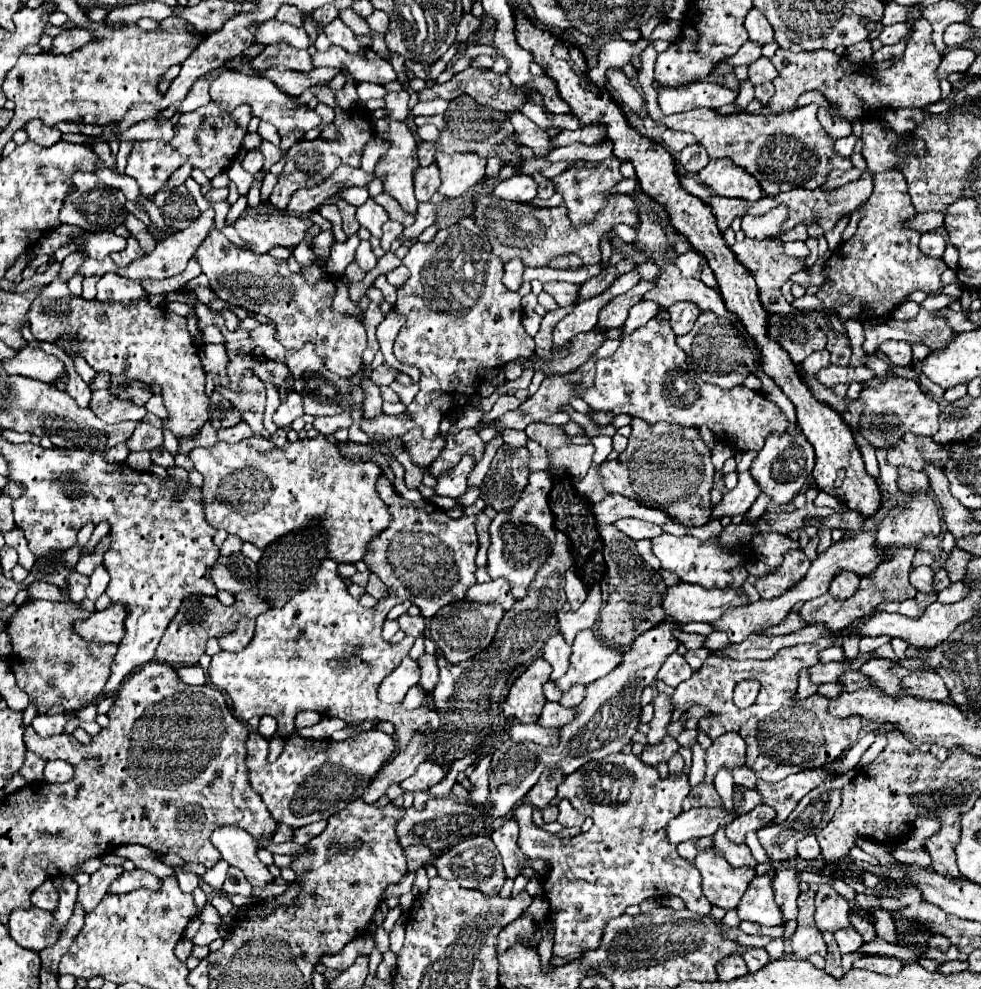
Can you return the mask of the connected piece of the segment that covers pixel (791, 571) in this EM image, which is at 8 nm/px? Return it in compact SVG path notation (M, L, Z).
M802 550L786 552L784 564L774 574L768 574L768 576L756 580L756 590L758 590L760 598L772 600L772 598L782 596L786 590L796 586L806 576L810 564L812 562L806 558L806 554Z

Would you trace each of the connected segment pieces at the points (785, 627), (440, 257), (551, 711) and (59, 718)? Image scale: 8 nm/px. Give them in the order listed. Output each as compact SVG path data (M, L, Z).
M792 608L786 620L782 620L782 622L780 622L780 624L776 624L776 626L770 626L770 628L762 630L762 634L766 634L766 636L774 636L774 634L796 632L798 628L802 628L802 620L798 618L798 610L794 610L794 608Z
M462 218L450 228L440 230L432 242L416 242L404 256L402 264L408 266L412 274L408 282L398 288L398 300L394 304L394 310L406 316L406 322L400 328L398 338L394 342L394 356L398 358L398 362L416 366L420 370L420 392L410 402L410 406L394 418L380 414L372 420L362 420L360 430L368 436L378 440L394 440L406 434L406 430L410 428L420 428L426 440L434 440L440 434L440 420L446 416L446 412L450 412L444 410L446 400L452 402L452 408L466 406L468 400L476 394L478 384L482 382L480 370L500 368L502 364L512 362L520 356L532 356L534 340L522 328L520 296L518 292L510 292L506 290L506 286L502 286L504 264L502 260L494 258L490 242L486 242L486 238L480 236L482 232L478 230L474 218Z
M546 702L542 718L538 720L538 724L544 728L550 728L550 726L562 728L562 726L570 724L574 720L574 716L576 716L576 708L564 708L558 702Z
M38 714L32 722L32 728L42 736L54 736L54 734L62 734L64 732L64 724L66 724L66 716L64 714L54 714L54 716L46 716L46 714Z

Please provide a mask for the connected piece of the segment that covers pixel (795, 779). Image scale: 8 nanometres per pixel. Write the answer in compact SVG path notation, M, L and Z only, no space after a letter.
M824 764L818 768L802 770L802 772L790 776L790 778L784 778L782 782L776 782L776 784L758 782L756 792L762 796L762 802L772 806L777 814L771 824L784 822L810 790L820 786L824 780L834 778L836 774L840 774L840 772L832 770L830 764Z

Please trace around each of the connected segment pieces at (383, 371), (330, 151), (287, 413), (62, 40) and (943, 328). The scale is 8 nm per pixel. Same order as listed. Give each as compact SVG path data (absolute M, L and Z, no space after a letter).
M382 364L376 372L372 372L372 374L370 374L370 380L372 380L376 386L384 386L384 384L394 382L398 374L400 374L400 372L396 372L394 368L388 368L386 364Z
M312 86L310 88L312 94L318 98L318 102L330 106L334 110L334 126L338 130L334 140L324 140L324 138L316 138L316 140L302 140L296 142L288 152L286 152L286 164L282 174L278 176L278 184L274 188L274 192L270 194L270 202L276 210L286 210L292 194L296 190L302 188L314 188L320 186L340 164L350 164L354 168L360 166L360 158L364 152L364 146L372 140L374 136L374 120L370 116L370 112L362 106L362 104L354 104L354 110L344 110L338 106L336 102L336 92L330 90L328 86Z
M298 392L290 394L290 398L286 402L280 404L278 412L274 414L274 424L278 428L288 428L296 418L300 418L304 414L304 408L302 408L302 396Z
M74 28L74 30L66 30L60 36L56 36L52 40L52 48L44 50L44 52L50 52L50 54L70 54L70 52L82 48L84 44L88 44L92 40L94 40L94 34L90 30Z
M920 310L916 320L902 322L902 320L884 320L876 326L864 326L864 344L862 350L866 354L878 352L880 344L886 340L904 340L908 344L924 344L930 352L938 348L946 348L952 340L954 332L946 326L938 312Z

